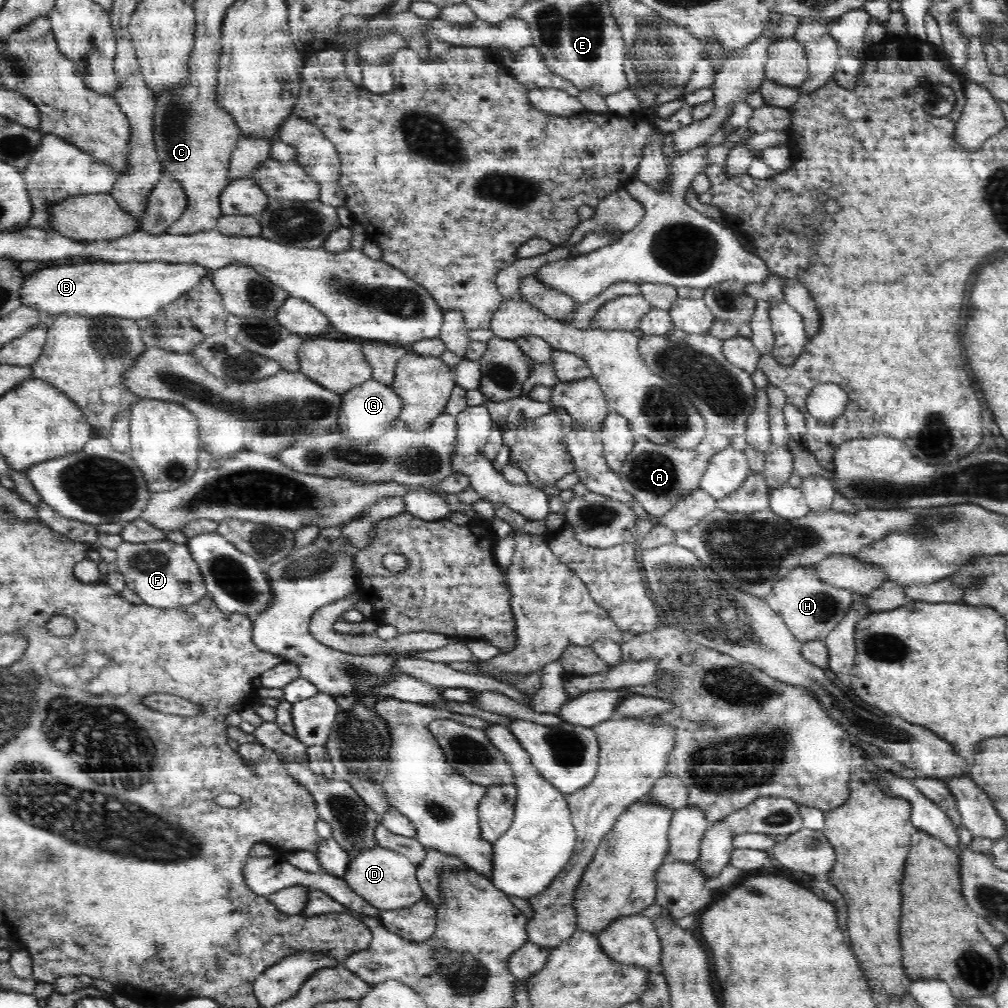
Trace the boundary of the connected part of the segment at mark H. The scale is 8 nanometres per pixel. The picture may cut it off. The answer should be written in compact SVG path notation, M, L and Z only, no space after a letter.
M811 565L793 568L782 580L779 580L766 596L770 608L777 612L790 632L801 642L824 641L840 624L844 615L851 610L854 593L845 588L832 587L813 574Z

